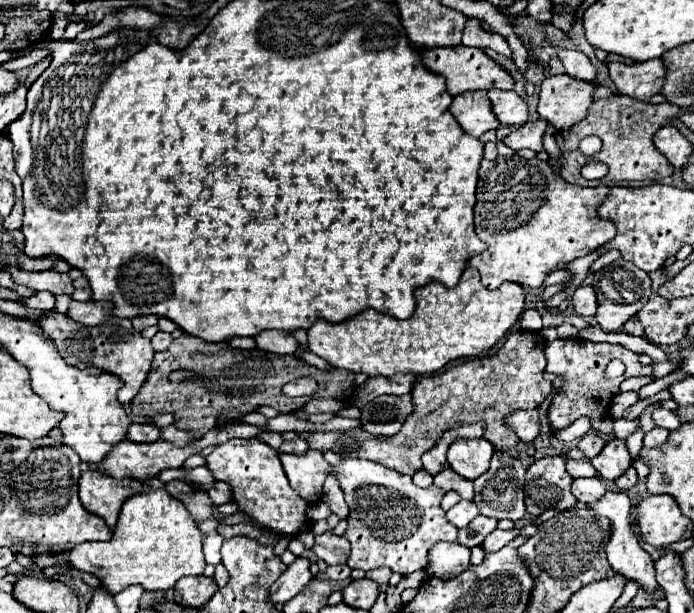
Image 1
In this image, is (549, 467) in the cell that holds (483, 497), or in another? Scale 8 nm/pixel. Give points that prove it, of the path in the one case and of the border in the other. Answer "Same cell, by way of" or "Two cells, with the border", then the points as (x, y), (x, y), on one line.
Two cells, with the border (526, 464), (525, 484), (523, 491), (525, 496), (525, 507), (527, 513)

